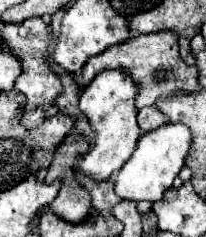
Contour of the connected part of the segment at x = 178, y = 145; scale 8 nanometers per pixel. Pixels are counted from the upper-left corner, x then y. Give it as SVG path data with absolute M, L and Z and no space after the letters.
M168 123L160 129L154 129L154 133L144 133L138 141L136 151L132 157L124 163L124 167L116 173L116 195L120 199L130 201L160 201L164 197L164 191L172 185L180 169L184 167L184 159L190 149L190 129L182 123Z

